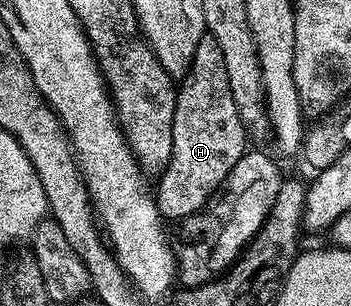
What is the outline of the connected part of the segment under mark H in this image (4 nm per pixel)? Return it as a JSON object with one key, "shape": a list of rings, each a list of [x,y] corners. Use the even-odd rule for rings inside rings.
{"shape":[[[209,33],[200,37],[192,57],[190,72],[181,80],[174,101],[172,121],[172,157],[157,180],[156,202],[163,220],[181,221],[196,213],[222,186],[232,165],[248,150],[247,128],[232,101],[228,85],[228,69],[224,69],[224,53]]]}

